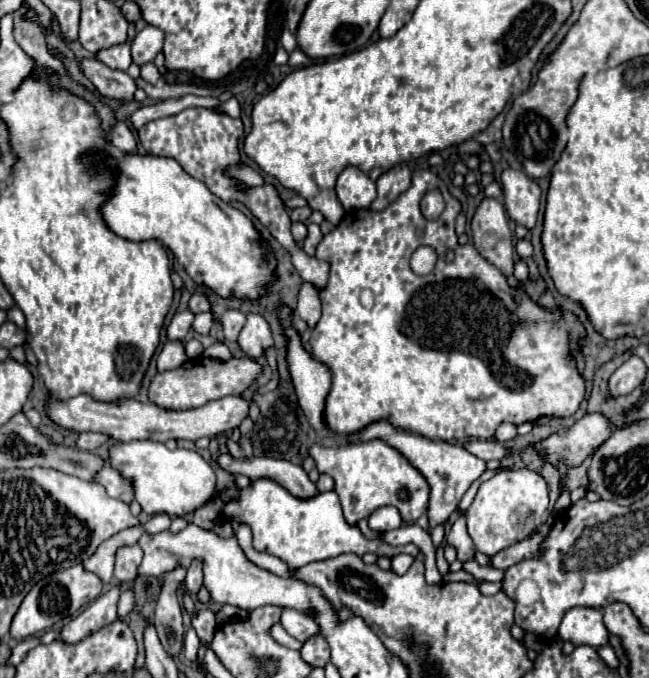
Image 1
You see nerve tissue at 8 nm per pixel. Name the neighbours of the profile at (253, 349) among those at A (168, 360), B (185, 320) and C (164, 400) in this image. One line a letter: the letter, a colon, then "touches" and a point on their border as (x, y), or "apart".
A: apart
B: apart
C: touches (251, 358)

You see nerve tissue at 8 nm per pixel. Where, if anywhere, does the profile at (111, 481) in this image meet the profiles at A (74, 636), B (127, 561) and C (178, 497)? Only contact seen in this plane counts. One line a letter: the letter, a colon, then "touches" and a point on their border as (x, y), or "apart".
A: apart
B: apart
C: touches (127, 478)

